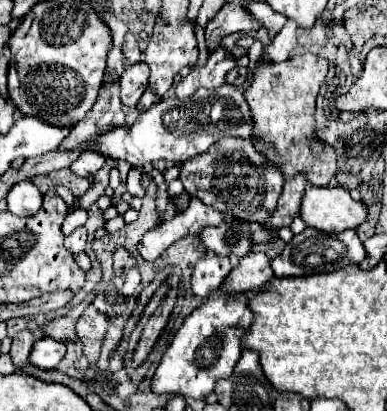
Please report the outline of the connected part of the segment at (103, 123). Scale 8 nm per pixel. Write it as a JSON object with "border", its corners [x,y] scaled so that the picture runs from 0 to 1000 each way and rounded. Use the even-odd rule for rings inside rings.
{"border":[[[274,173],[243,260],[227,270],[227,280],[217,280],[207,299],[196,299],[196,309],[186,309],[186,328],[176,333],[176,348],[165,348],[165,363],[191,363],[212,343],[274,314],[320,304],[320,285],[320,255],[310,246],[310,197],[295,192],[284,173]]]}

